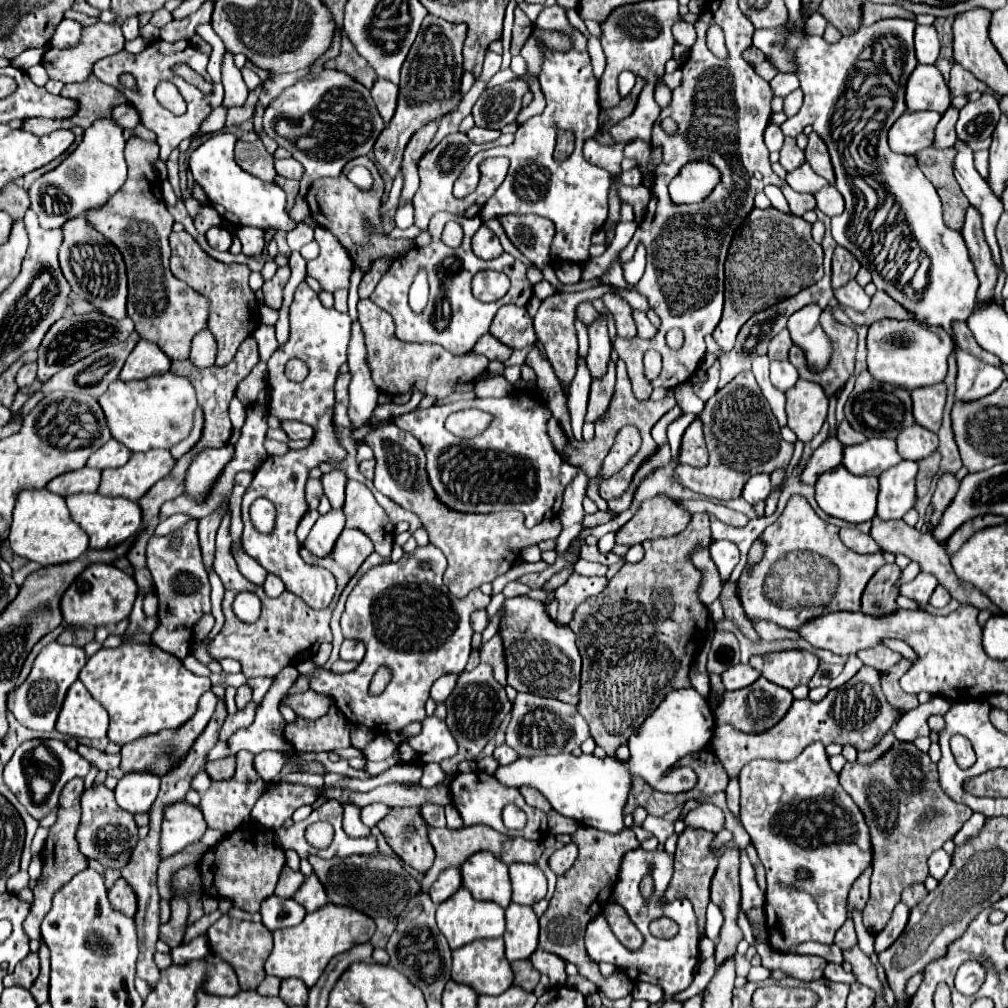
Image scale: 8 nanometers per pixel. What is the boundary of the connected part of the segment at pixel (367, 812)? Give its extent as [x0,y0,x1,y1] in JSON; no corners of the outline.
[362,802,392,828]

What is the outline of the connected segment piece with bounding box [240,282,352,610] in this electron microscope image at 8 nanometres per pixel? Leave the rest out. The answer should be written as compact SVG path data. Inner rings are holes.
M300 282L294 292L288 318L290 318L290 340L288 344L278 348L268 360L268 386L270 386L268 410L270 414L276 414L280 420L302 420L304 424L310 424L314 428L314 438L312 444L304 450L290 450L284 456L268 456L254 472L252 484L248 486L242 500L244 530L240 544L250 558L254 558L262 568L266 568L266 572L280 574L288 592L300 596L310 608L322 610L328 608L332 602L332 596L336 592L336 580L328 570L310 566L300 558L298 554L300 542L296 538L296 528L308 510L304 498L304 486L310 470L320 466L322 462L338 464L348 454L336 438L332 416L334 416L334 382L338 378L340 366L346 362L348 332L352 320L348 314L324 308L322 302L318 300L318 294L312 292L312 288L306 282ZM292 358L300 358L308 364L310 374L306 376L304 382L290 382L286 378L284 366ZM256 498L268 498L276 508L274 530L270 534L258 532L250 520L250 506Z

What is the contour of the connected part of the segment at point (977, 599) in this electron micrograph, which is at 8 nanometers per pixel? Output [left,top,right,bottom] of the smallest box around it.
[870,516,1000,614]

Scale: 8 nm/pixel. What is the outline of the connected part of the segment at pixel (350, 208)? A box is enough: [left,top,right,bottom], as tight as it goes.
[306,156,414,274]

